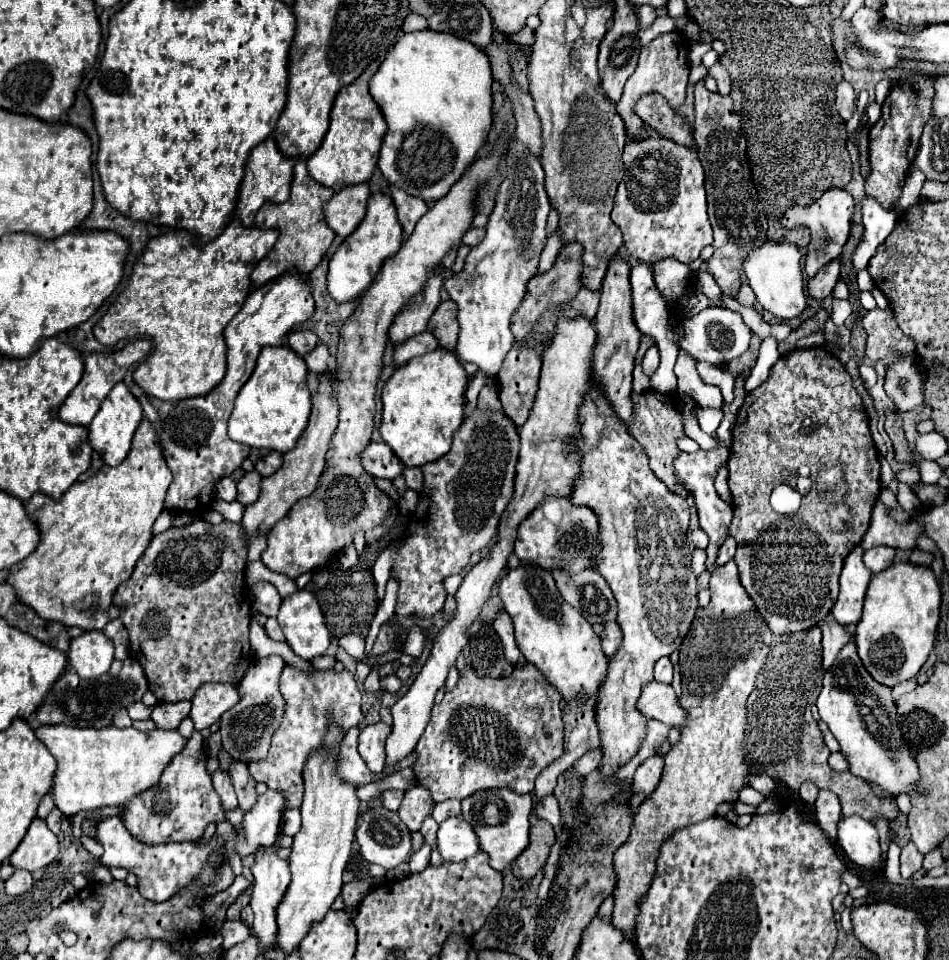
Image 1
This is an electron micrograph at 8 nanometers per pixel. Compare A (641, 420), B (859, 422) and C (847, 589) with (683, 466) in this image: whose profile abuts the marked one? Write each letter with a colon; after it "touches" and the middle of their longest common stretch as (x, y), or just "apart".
A: touches (676, 476)
B: touches (731, 439)
C: apart

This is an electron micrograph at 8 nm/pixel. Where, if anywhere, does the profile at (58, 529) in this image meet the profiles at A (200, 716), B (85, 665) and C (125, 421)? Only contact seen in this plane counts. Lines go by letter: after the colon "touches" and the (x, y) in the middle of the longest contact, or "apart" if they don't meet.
A: apart
B: touches (94, 629)
C: touches (129, 449)

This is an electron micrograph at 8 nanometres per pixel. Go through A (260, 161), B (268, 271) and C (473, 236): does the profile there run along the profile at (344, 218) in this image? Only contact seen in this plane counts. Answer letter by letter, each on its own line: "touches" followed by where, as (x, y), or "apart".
A: apart
B: touches (324, 216)
C: apart

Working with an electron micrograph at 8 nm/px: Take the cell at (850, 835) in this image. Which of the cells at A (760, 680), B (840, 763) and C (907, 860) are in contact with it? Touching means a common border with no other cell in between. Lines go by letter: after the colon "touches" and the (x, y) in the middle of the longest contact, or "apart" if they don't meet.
A: touches (858, 815)
B: apart
C: apart

